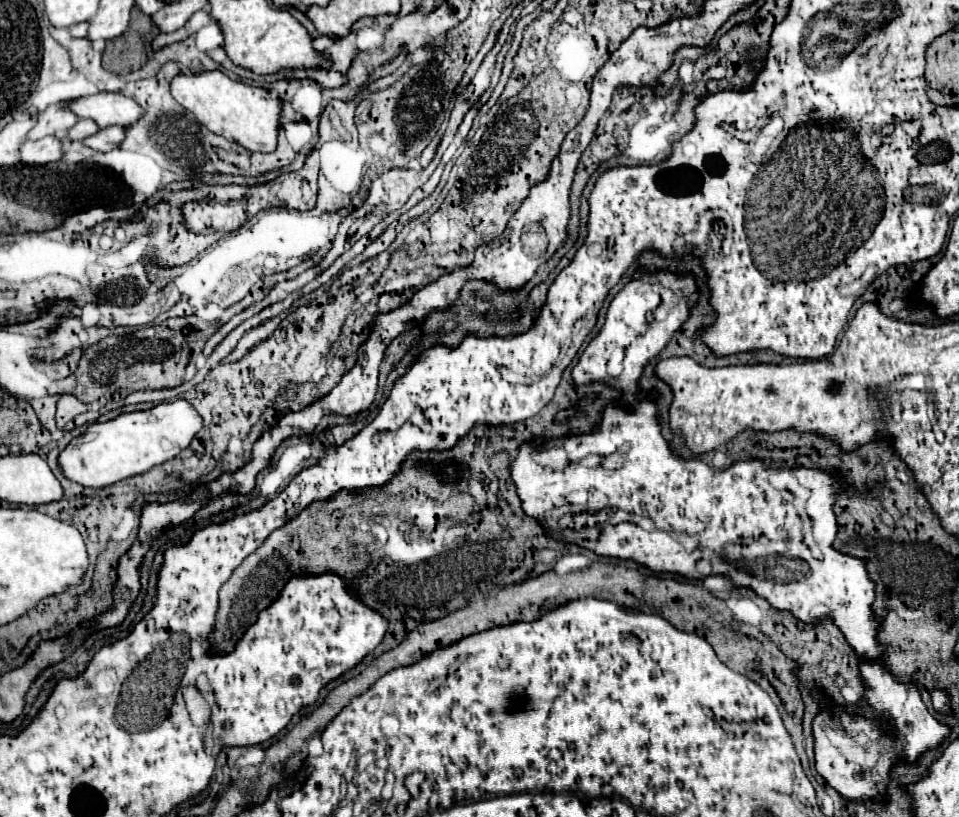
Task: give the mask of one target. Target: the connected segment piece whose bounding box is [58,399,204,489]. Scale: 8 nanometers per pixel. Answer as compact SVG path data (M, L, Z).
M176 399L172 403L160 403L150 411L122 413L116 419L90 425L84 435L70 441L58 461L70 481L100 489L116 481L142 475L152 467L174 459L180 451L190 447L202 427L198 411L188 401Z

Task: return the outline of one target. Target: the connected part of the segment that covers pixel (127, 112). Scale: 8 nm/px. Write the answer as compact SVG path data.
M96 93L74 99L72 111L82 119L96 121L102 129L110 125L130 127L142 119L142 107L122 93Z

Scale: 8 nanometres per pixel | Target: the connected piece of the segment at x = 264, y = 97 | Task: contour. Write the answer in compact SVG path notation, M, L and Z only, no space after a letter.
M204 71L198 75L178 75L172 79L172 97L188 111L192 111L196 115L196 119L206 125L212 133L228 139L228 141L236 141L238 145L246 147L248 151L254 153L272 153L278 145L278 129L280 129L280 101L276 97L270 95L270 91L262 89L262 87L254 87L254 85L244 85L240 81L232 81L230 77L226 77L222 71Z

